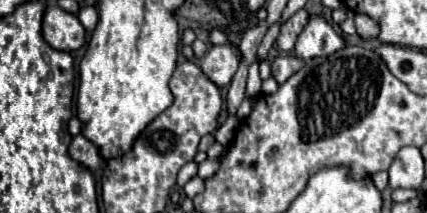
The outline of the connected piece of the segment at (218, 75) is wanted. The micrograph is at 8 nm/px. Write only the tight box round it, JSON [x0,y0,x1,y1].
[201,44,239,88]

